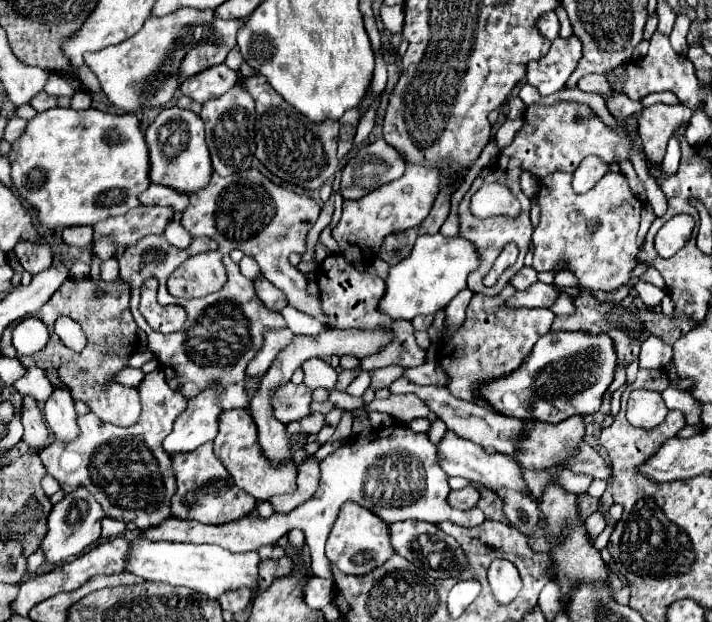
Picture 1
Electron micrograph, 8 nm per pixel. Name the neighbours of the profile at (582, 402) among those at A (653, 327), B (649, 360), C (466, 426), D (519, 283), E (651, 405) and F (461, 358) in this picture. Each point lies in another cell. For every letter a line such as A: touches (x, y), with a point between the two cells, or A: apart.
A: touches (593, 334)
B: apart
C: touches (510, 416)
D: apart
E: apart
F: touches (519, 366)

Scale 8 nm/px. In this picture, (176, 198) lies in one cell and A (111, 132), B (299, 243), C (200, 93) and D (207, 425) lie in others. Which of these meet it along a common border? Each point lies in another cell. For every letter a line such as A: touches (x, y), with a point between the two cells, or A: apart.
A: touches (141, 192)
B: touches (188, 203)
C: apart
D: apart

